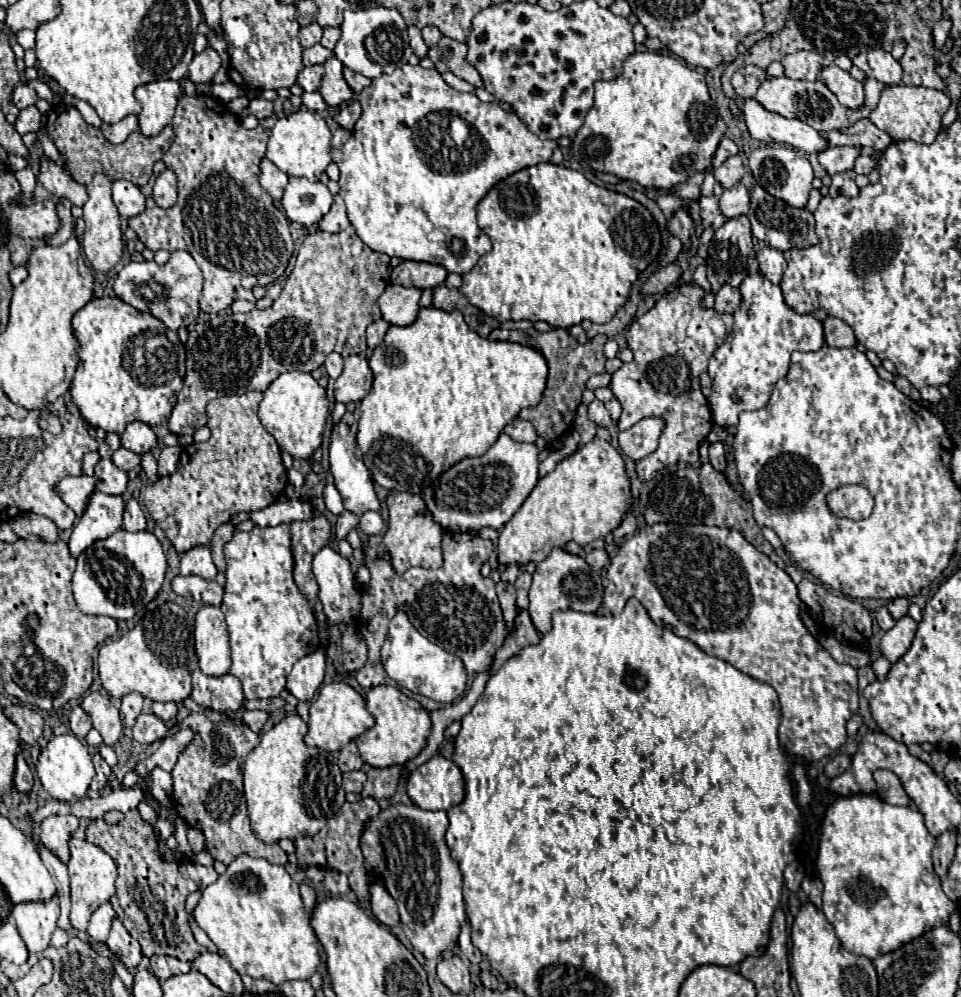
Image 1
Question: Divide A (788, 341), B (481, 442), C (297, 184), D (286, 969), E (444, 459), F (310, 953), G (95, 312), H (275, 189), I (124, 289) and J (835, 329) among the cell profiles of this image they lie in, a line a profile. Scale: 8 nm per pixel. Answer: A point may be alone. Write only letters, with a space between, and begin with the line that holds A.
A
B E
C
D F
G
H
I
J

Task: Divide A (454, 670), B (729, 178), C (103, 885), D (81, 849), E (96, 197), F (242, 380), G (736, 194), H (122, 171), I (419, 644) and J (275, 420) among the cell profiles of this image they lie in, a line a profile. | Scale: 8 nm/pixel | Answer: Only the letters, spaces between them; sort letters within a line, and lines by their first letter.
A I
B
C D
E
F
G
H
J

